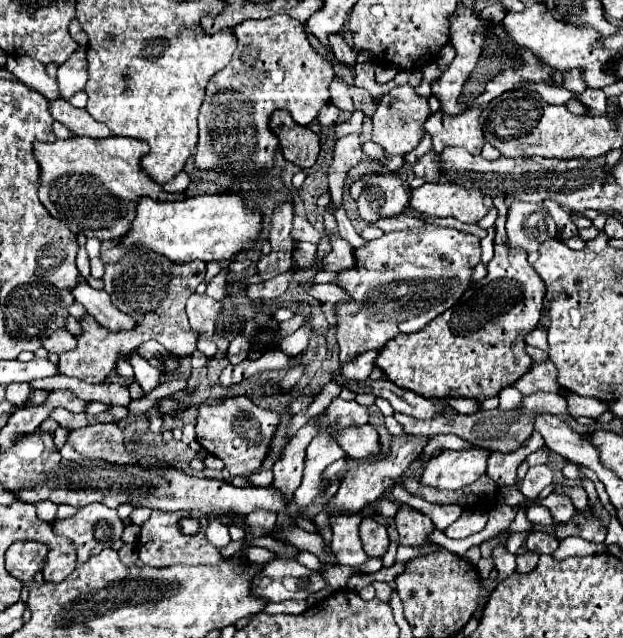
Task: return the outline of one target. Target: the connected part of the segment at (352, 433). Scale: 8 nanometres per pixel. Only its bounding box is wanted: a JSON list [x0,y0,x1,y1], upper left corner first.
[338,424,380,458]

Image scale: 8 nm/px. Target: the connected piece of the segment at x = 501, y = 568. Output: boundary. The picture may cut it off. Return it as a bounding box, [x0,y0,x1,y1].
[492,542,516,580]

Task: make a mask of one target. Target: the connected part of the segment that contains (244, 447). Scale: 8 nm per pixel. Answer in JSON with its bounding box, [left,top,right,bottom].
[196,396,278,476]

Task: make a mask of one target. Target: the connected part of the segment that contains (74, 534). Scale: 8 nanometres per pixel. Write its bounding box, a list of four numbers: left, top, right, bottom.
[52,504,124,564]

